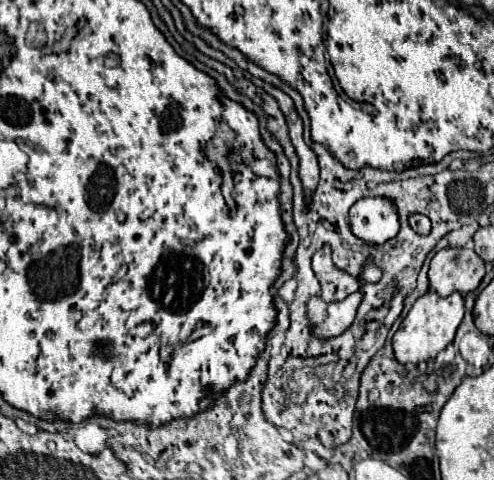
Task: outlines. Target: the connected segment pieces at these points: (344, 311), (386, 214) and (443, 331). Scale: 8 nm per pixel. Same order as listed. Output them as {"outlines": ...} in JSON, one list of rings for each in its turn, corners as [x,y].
{"outlines":[[[[352,293],[352,295],[348,295],[342,301],[328,303],[328,309],[326,309],[328,315],[326,315],[326,319],[322,323],[312,323],[310,325],[312,335],[316,339],[322,339],[322,341],[342,335],[352,325],[360,301],[362,301],[360,293]]],[[[366,197],[352,205],[350,225],[352,233],[366,243],[384,243],[400,229],[394,203],[380,197]]],[[[428,291],[422,295],[410,309],[410,313],[402,319],[400,329],[392,337],[394,355],[400,363],[420,363],[436,357],[446,345],[454,341],[456,329],[464,317],[464,299],[460,293],[452,293],[450,297],[440,297],[436,291]]]]}

